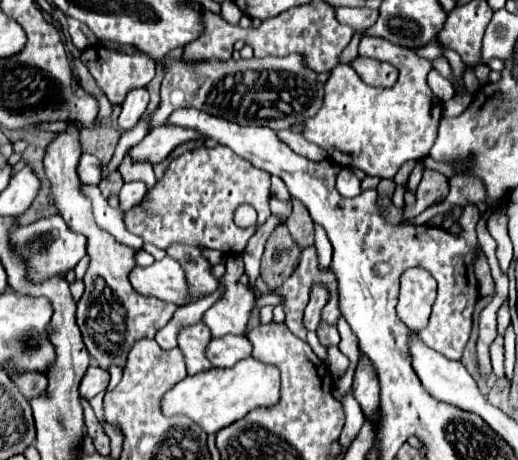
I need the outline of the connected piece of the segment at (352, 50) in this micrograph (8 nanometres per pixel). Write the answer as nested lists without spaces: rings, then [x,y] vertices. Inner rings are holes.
[[[365,31],[354,33],[349,45],[347,45],[347,47],[343,50],[343,53],[341,54],[341,64],[349,64],[351,60],[358,56],[358,45],[364,33]]]

